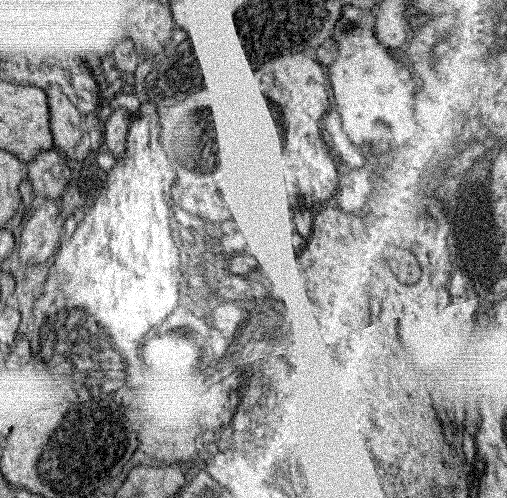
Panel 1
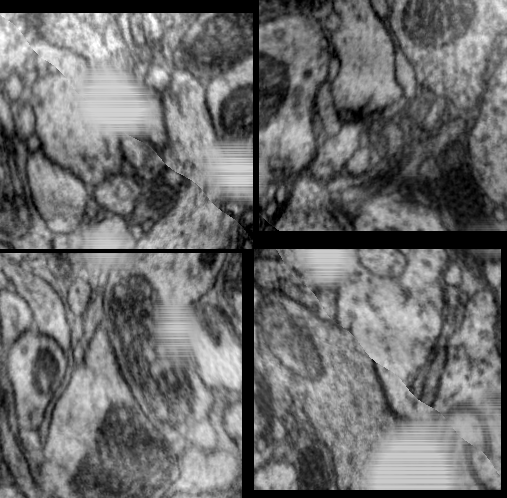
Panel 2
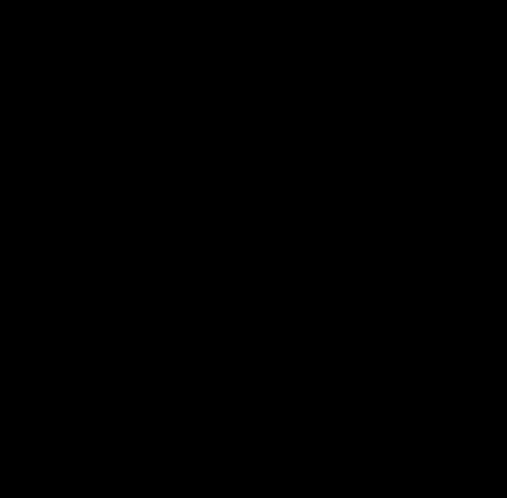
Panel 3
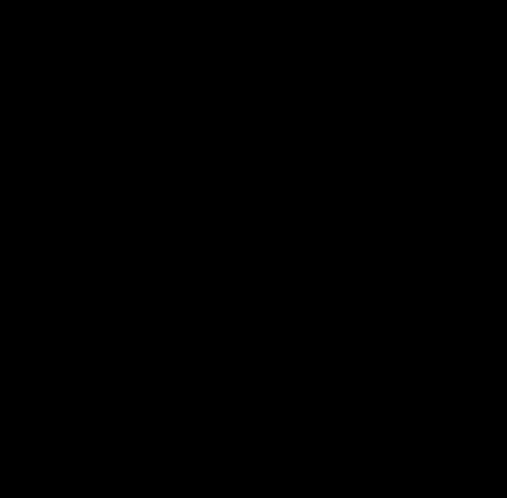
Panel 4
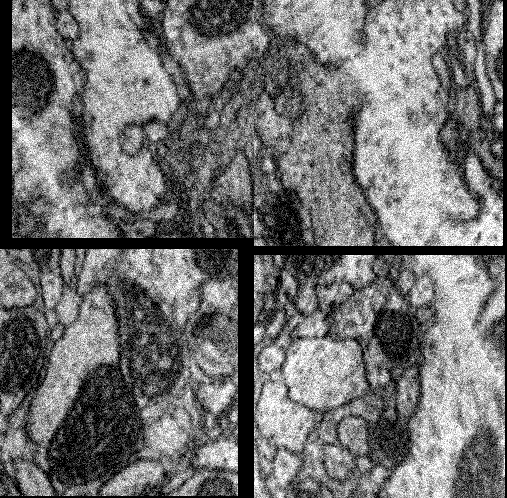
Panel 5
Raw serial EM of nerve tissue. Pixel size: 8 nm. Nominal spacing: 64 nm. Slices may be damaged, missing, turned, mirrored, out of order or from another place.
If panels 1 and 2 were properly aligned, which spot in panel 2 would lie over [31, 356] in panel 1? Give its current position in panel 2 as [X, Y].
[101, 329]

